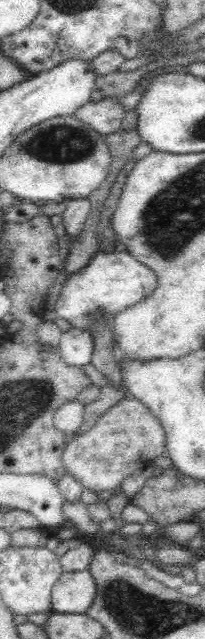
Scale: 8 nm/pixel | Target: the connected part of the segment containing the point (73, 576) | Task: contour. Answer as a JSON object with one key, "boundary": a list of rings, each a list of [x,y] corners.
{"boundary":[[[89,569],[63,572],[51,591],[51,608],[55,613],[83,614],[93,604],[96,582]]]}

